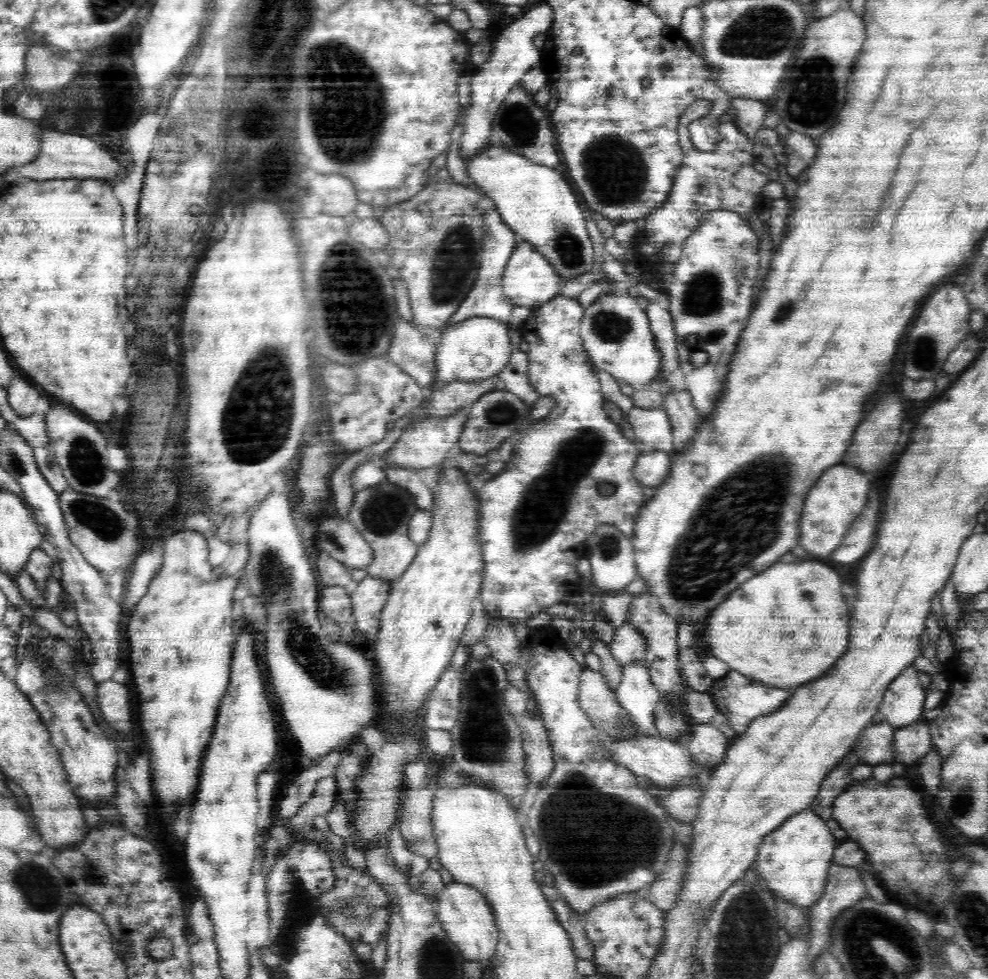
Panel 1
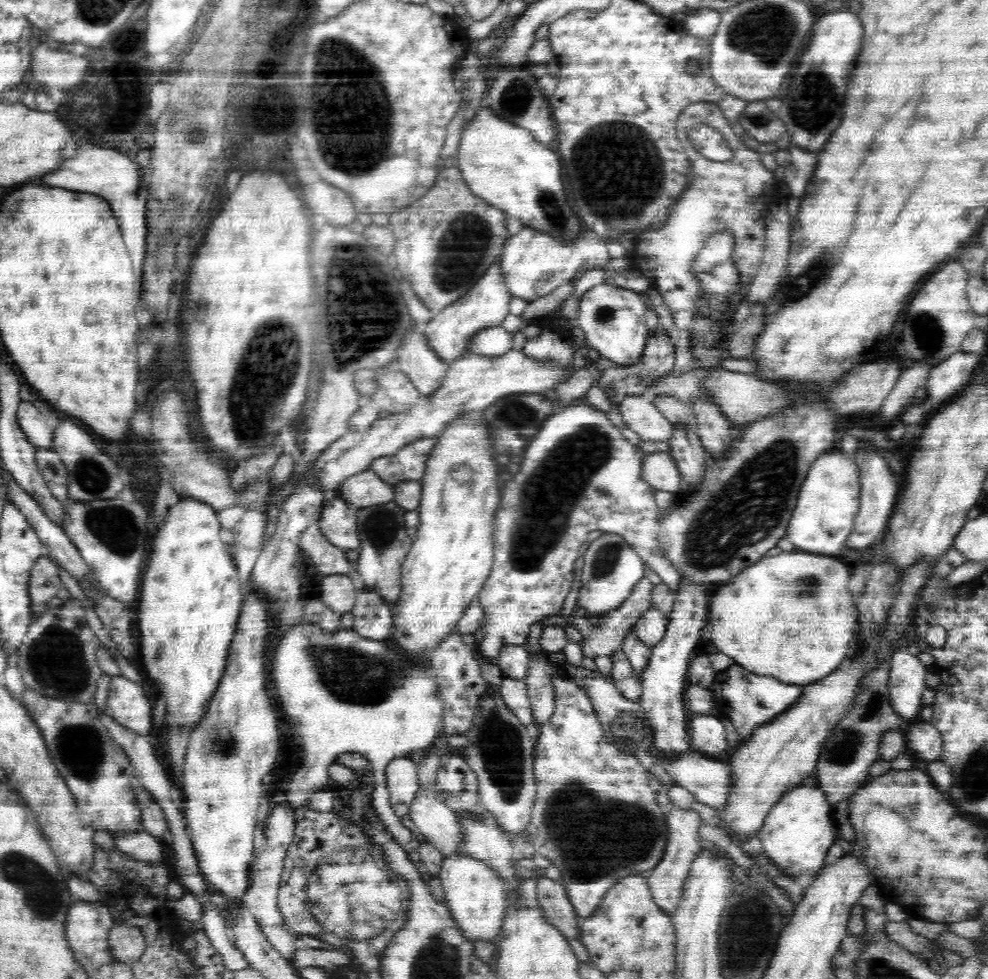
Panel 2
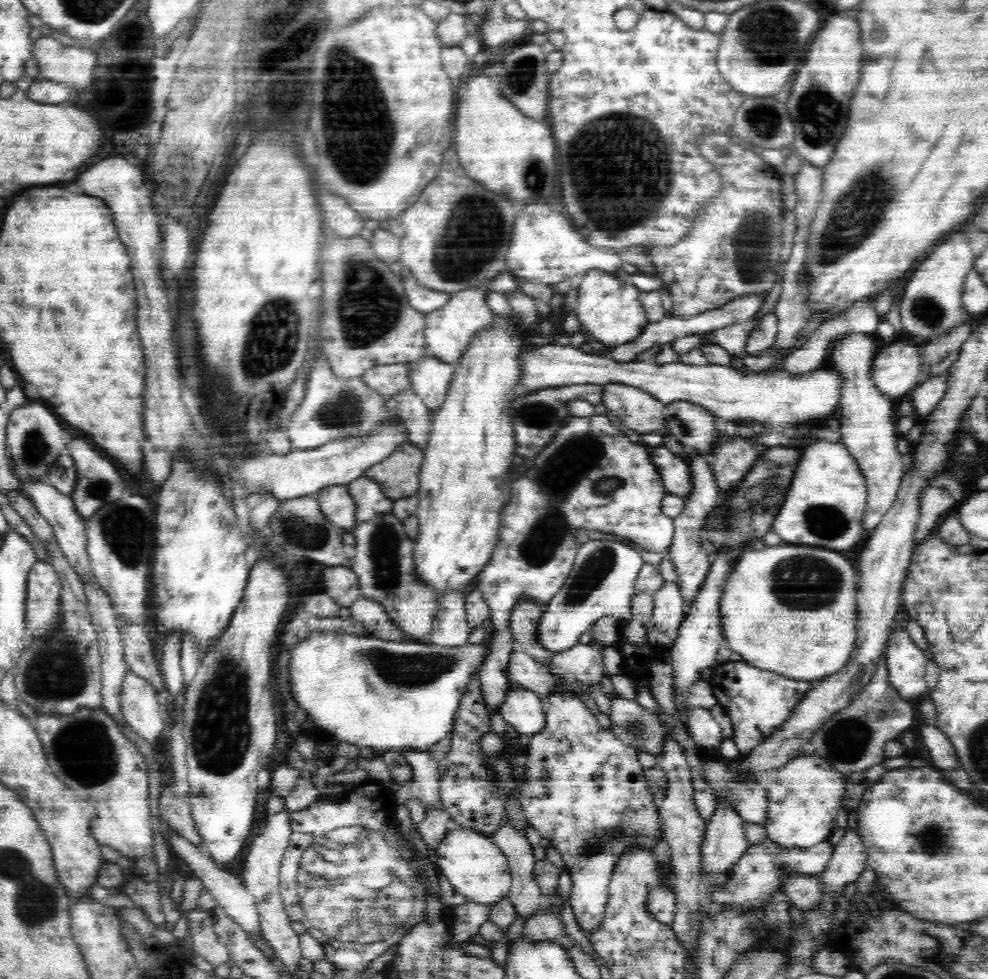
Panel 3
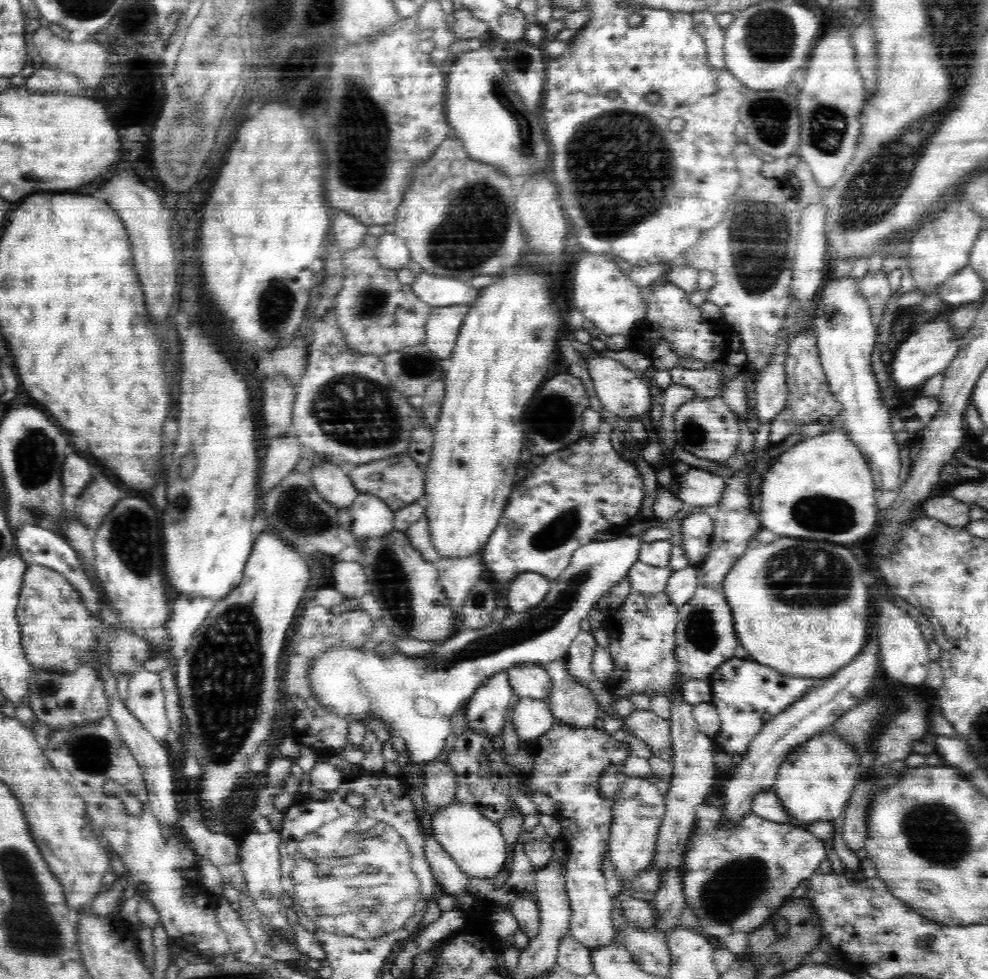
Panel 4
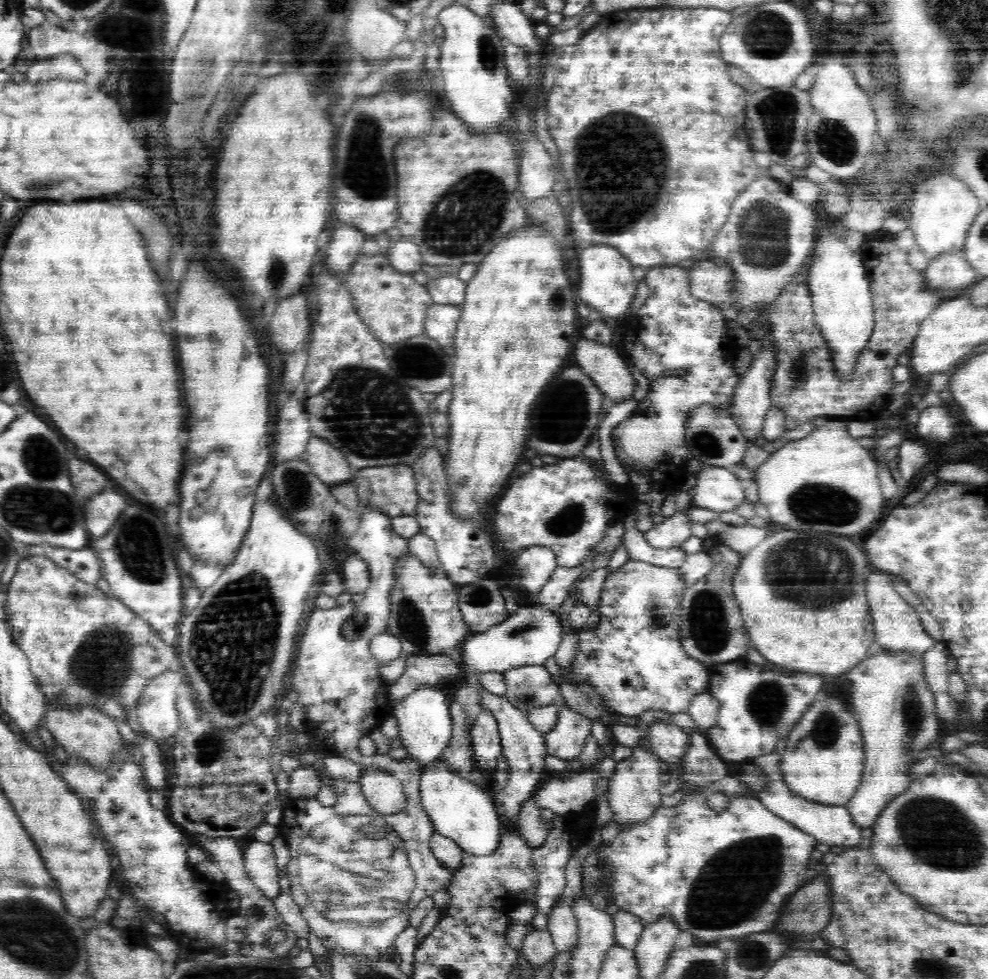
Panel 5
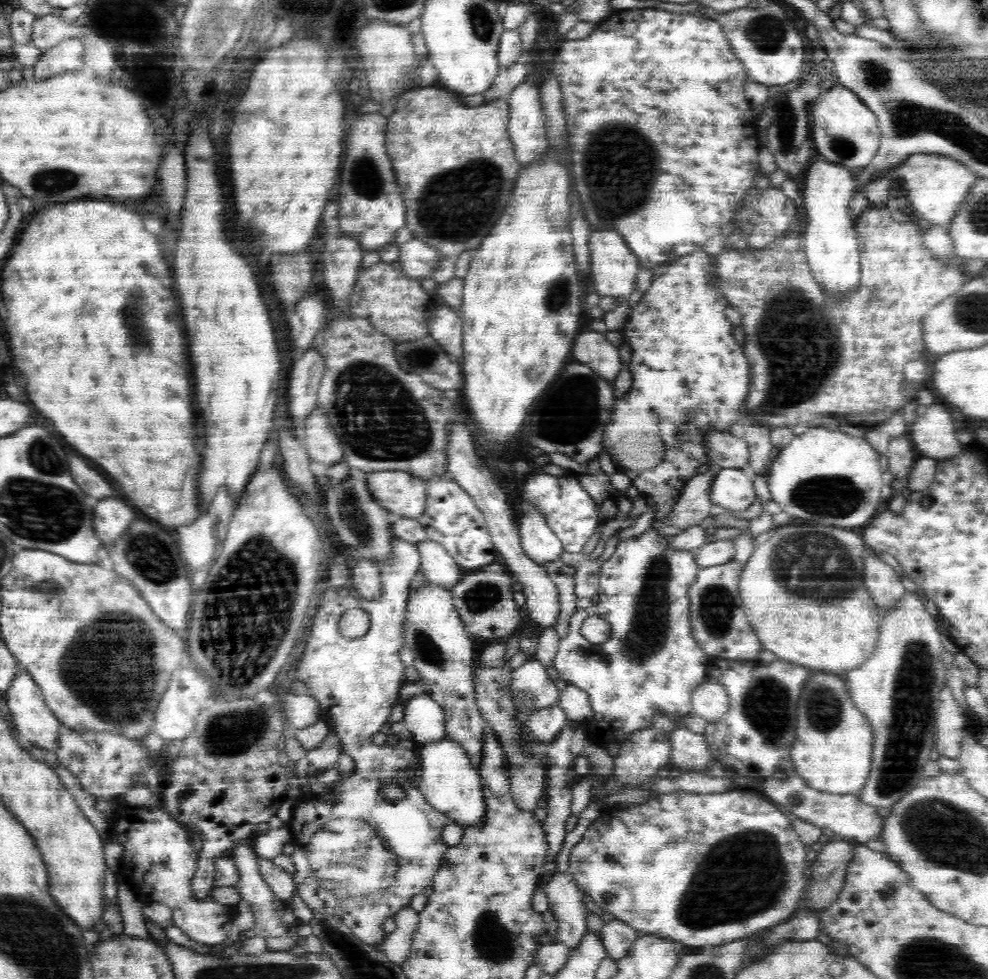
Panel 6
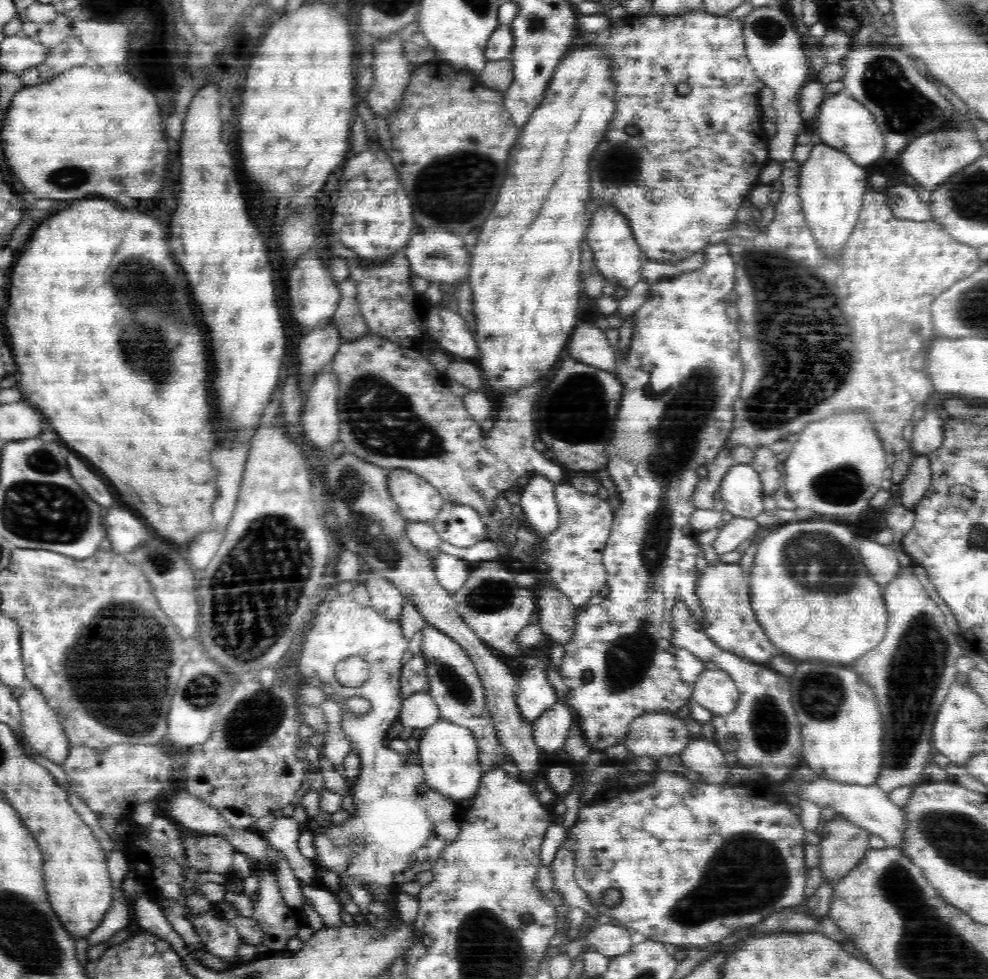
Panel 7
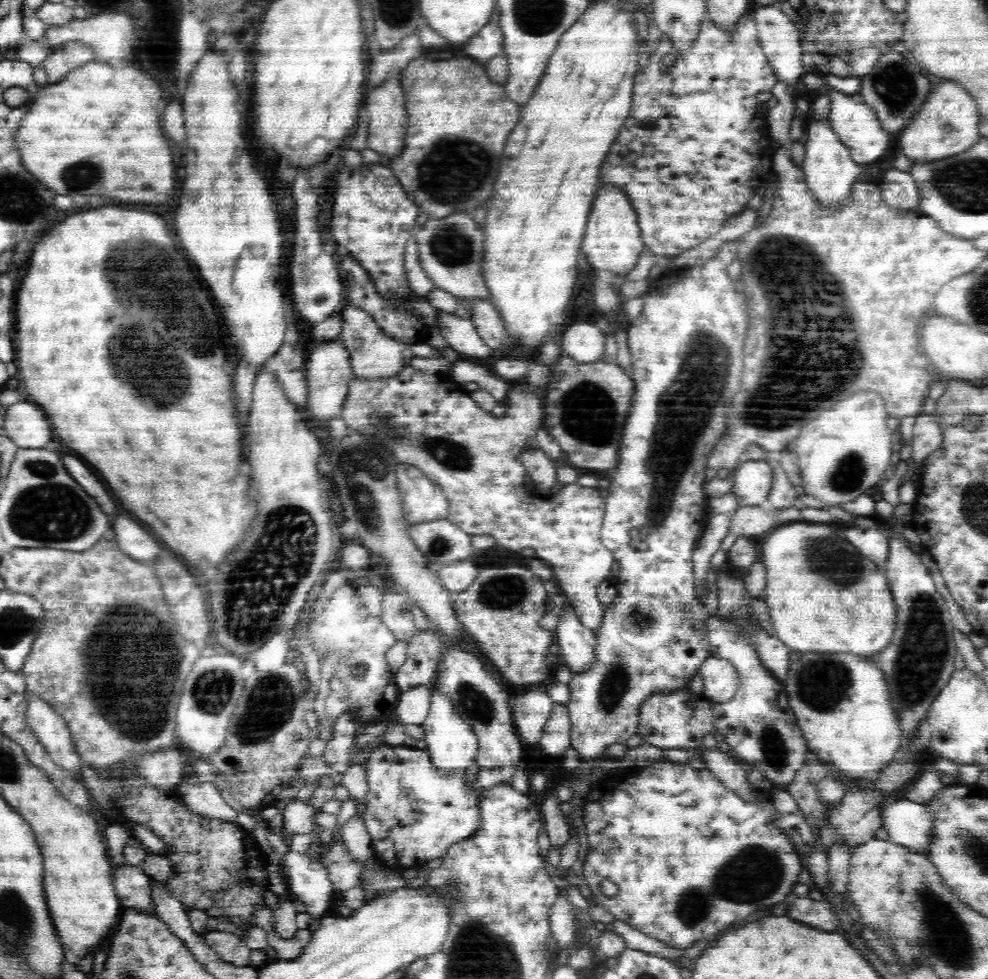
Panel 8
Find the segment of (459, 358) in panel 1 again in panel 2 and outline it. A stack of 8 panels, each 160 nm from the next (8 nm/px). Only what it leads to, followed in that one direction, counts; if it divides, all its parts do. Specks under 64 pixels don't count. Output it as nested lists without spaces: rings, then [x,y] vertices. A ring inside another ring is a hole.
[[[498,325],[476,332],[465,352],[486,358],[498,358],[512,350],[512,343],[512,333],[502,328],[502,325]]]

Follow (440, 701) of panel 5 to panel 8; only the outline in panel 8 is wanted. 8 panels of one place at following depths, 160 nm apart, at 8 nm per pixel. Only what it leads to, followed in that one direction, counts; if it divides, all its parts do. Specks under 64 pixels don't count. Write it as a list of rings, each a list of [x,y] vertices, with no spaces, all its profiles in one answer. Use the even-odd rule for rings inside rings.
[[[418,685],[402,692],[395,713],[404,724],[424,724],[432,704],[431,685]]]

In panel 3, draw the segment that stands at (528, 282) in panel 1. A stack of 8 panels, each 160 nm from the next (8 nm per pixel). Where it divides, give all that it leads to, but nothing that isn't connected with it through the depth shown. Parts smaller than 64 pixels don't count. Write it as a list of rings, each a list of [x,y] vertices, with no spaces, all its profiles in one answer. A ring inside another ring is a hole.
[[[542,202],[526,204],[522,214],[518,215],[513,224],[512,236],[505,256],[506,269],[512,273],[517,282],[537,282],[553,285],[568,281],[574,276],[589,271],[600,270],[613,273],[620,270],[624,262],[618,251],[606,248],[596,248],[586,242],[572,222],[564,218],[564,214]]]

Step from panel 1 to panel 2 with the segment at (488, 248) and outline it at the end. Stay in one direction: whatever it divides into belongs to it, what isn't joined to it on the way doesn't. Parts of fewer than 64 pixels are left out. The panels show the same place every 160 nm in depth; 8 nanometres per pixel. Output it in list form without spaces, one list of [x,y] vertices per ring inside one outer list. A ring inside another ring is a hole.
[[[496,257],[493,262],[488,272],[484,272],[484,276],[464,296],[440,310],[430,322],[424,324],[422,332],[428,345],[448,364],[466,354],[466,347],[476,332],[501,325],[510,314],[510,299],[513,296],[504,282],[500,257]]]

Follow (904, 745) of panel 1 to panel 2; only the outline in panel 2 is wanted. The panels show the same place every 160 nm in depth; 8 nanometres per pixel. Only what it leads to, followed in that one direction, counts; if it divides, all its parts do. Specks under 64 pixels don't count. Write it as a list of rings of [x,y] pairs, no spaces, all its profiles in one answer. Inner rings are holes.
[[[931,722],[911,723],[905,728],[906,751],[908,756],[918,754],[920,760],[940,761],[944,750],[942,735]]]

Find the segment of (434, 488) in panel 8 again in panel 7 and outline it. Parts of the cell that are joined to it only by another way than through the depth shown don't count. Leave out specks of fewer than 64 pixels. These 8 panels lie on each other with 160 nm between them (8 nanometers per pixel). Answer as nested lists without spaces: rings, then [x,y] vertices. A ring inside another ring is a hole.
[[[392,469],[388,493],[408,521],[429,522],[438,516],[444,500],[422,477],[405,469]]]

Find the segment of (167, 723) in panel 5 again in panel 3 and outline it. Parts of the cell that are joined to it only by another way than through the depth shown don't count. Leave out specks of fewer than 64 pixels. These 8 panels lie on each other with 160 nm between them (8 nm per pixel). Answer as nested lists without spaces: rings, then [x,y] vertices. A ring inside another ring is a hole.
[[[129,671],[124,677],[121,686],[121,703],[123,716],[128,726],[139,735],[144,737],[150,743],[153,743],[160,732],[164,730],[165,711],[163,710],[162,702],[160,702],[156,695],[157,690],[145,678],[138,674]]]

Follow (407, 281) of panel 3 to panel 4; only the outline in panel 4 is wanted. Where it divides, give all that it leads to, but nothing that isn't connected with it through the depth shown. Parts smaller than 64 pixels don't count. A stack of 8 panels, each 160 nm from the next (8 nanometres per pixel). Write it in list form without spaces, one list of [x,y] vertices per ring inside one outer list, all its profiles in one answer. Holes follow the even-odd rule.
[[[421,273],[411,283],[411,289],[420,300],[432,307],[450,306],[453,304],[472,304],[480,296],[480,289],[474,288],[470,282],[458,281],[454,278],[440,278],[429,273]]]

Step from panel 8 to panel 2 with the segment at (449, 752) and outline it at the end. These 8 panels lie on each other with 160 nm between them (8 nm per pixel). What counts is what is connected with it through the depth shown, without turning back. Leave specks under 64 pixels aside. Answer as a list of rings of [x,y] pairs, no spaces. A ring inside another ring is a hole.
[[[454,850],[448,858],[443,858],[439,872],[439,884],[444,888],[445,904],[461,930],[464,938],[478,943],[480,940],[493,940],[500,935],[503,918],[509,900],[509,890],[505,882],[481,860]]]

